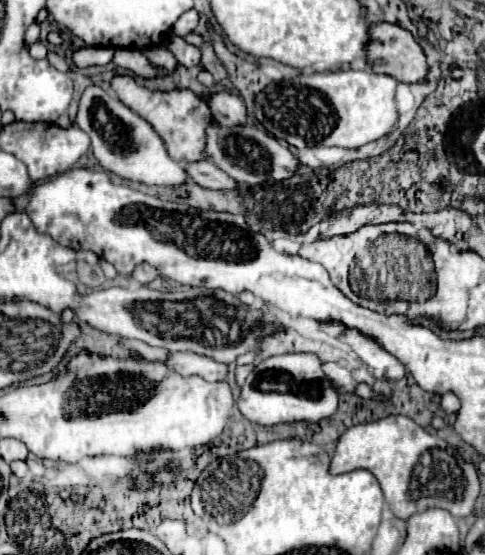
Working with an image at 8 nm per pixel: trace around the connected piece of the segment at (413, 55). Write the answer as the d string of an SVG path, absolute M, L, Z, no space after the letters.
M382 22L382 24L376 24L370 34L372 34L372 40L368 44L368 64L372 66L374 72L388 74L388 76L396 78L398 82L406 82L406 84L426 82L426 76L430 70L428 62L426 62L426 54L408 30L404 30L398 24Z

